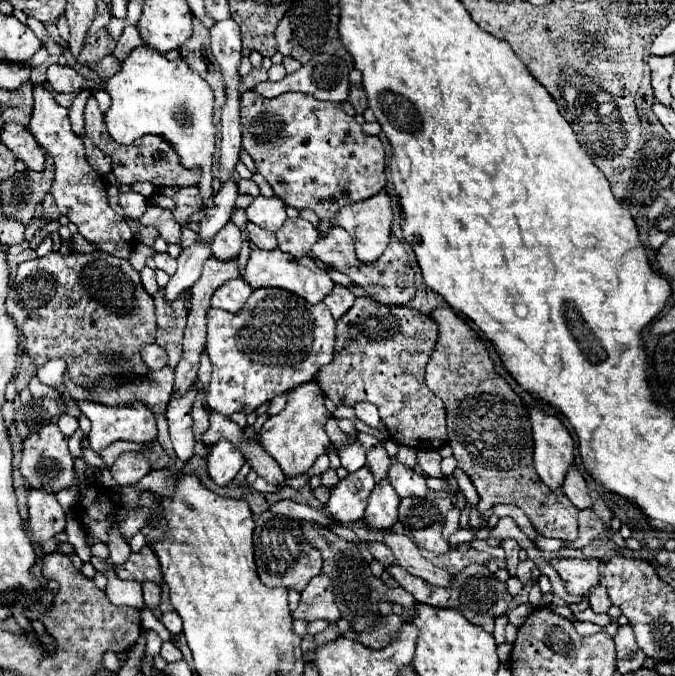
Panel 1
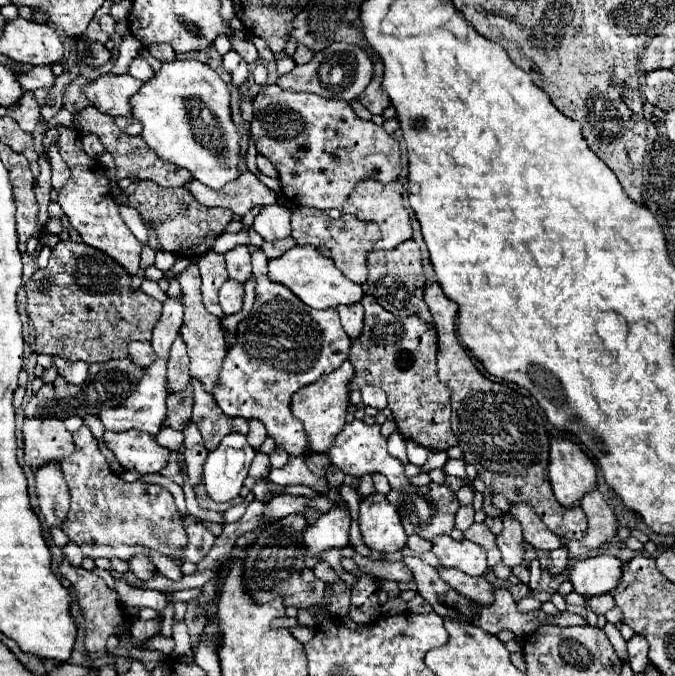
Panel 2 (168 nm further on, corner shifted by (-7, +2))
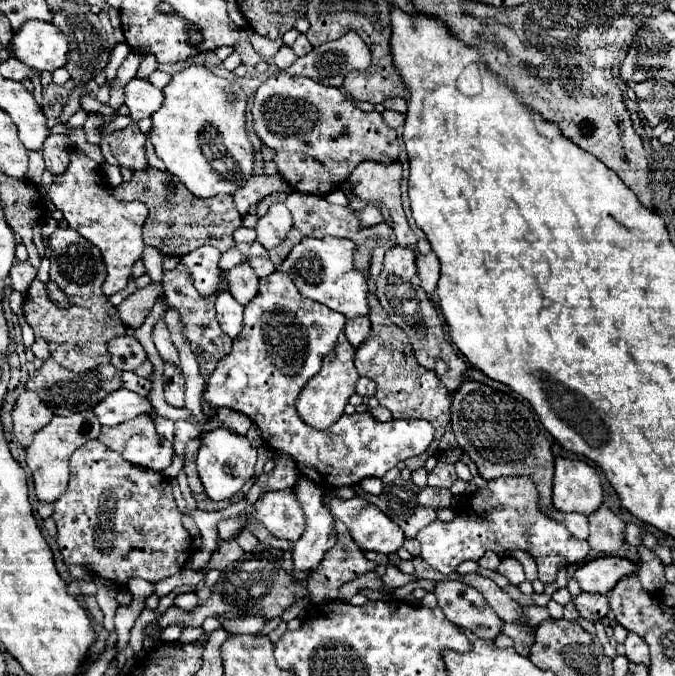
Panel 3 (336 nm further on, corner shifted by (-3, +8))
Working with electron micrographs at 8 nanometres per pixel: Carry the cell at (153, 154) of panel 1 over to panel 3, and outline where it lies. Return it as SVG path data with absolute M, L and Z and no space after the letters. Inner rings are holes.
M132 122L128 124L126 130L112 132L108 138L108 144L110 144L112 154L118 160L118 164L126 166L130 170L142 170L148 166L144 142L146 142L146 136Z

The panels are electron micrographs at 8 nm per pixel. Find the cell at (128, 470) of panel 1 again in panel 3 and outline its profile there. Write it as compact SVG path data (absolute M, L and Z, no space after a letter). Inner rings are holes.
M140 414L120 426L102 428L98 440L122 454L130 464L156 472L168 468L174 456L172 444L156 432L148 414Z

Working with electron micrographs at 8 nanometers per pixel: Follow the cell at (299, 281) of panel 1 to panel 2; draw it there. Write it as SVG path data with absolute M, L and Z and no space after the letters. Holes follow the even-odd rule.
M294 246L288 252L284 252L280 258L268 260L268 278L272 282L288 286L304 304L324 310L338 304L354 304L360 302L364 296L364 290L360 284L348 280L330 258L322 256L314 246Z

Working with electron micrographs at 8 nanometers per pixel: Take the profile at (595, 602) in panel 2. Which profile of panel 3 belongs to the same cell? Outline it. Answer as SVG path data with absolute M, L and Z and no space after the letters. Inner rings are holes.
M582 592L572 602L574 602L580 618L586 618L590 622L602 620L610 610L608 598L604 594L586 594L586 592Z

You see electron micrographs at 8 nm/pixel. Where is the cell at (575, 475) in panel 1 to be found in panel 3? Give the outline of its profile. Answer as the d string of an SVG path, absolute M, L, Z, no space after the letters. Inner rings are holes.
M600 506L596 514L588 516L588 520L590 520L590 538L588 538L590 548L600 556L616 556L618 548L624 544L626 524L606 506Z

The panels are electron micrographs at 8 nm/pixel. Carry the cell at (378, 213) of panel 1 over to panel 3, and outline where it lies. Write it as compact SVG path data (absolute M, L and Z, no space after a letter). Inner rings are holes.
M366 160L354 168L350 174L350 190L360 200L370 202L382 202L390 210L392 216L392 228L396 232L400 246L414 246L418 242L414 230L410 228L406 214L402 210L400 202L400 180L402 180L402 164L400 162L374 162Z

